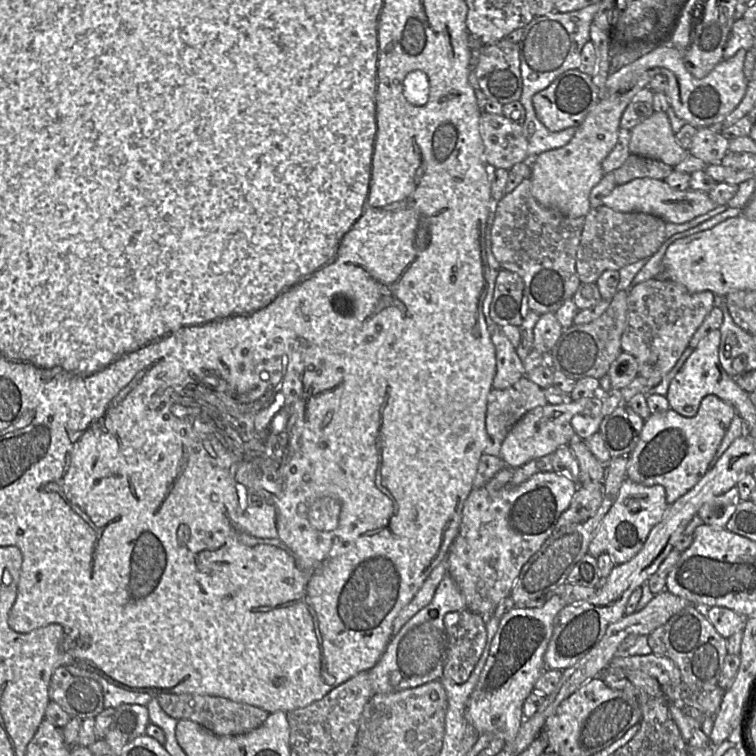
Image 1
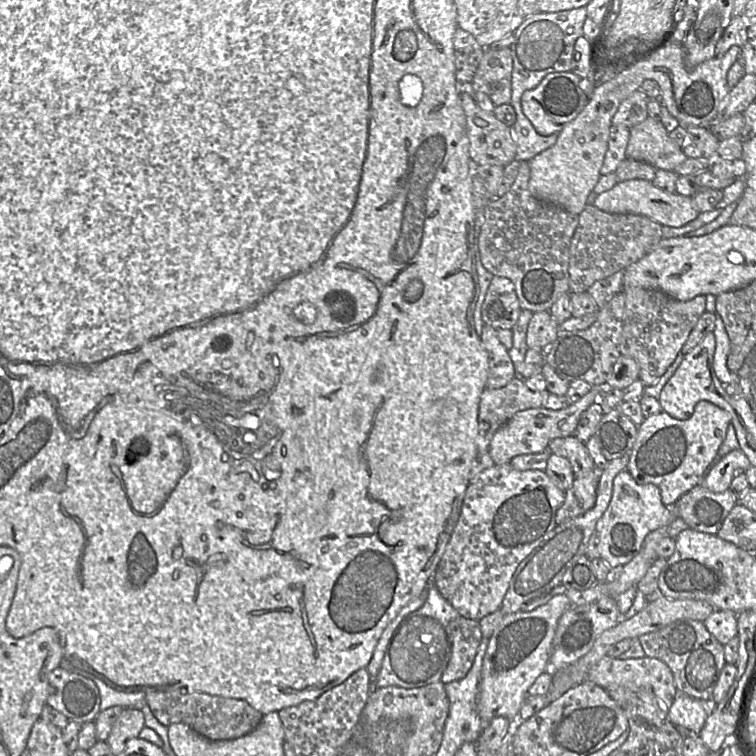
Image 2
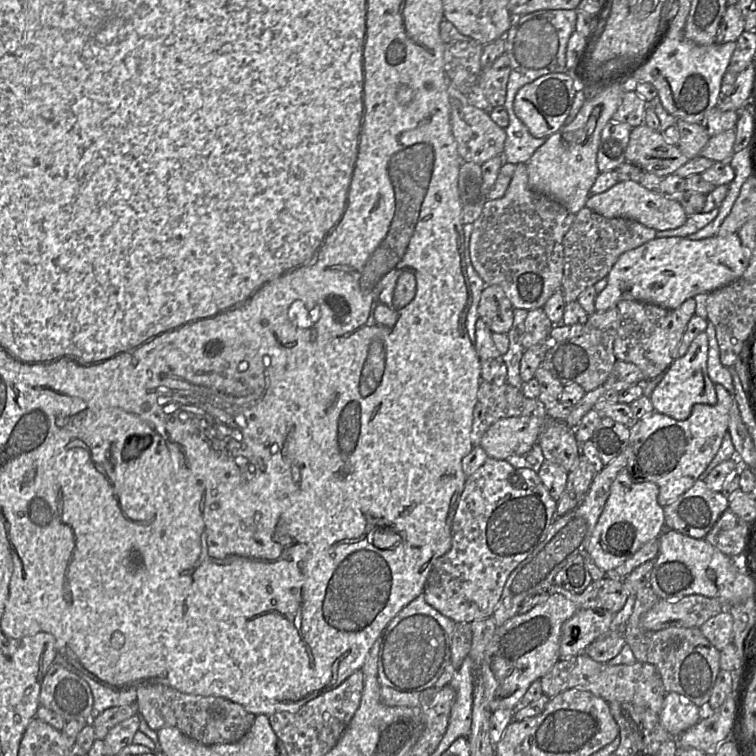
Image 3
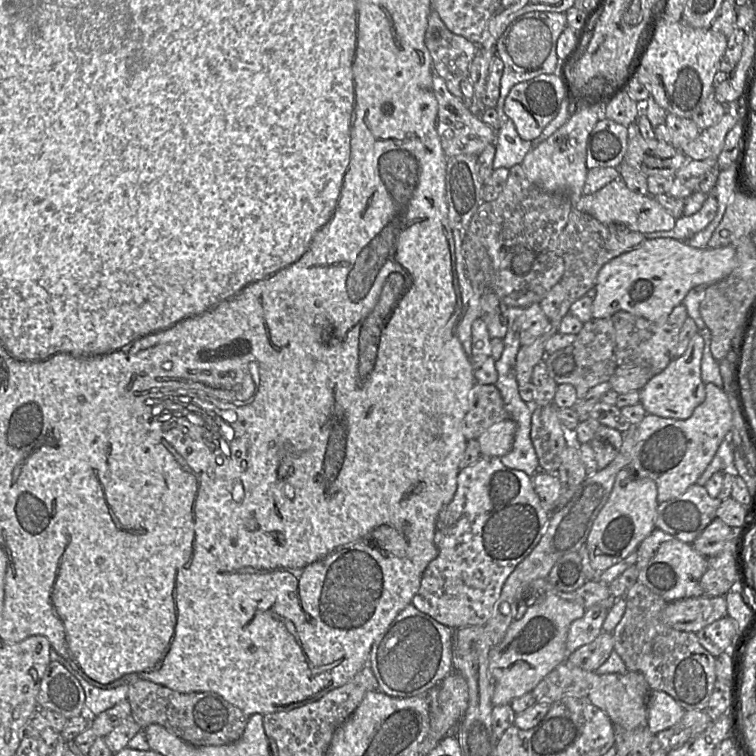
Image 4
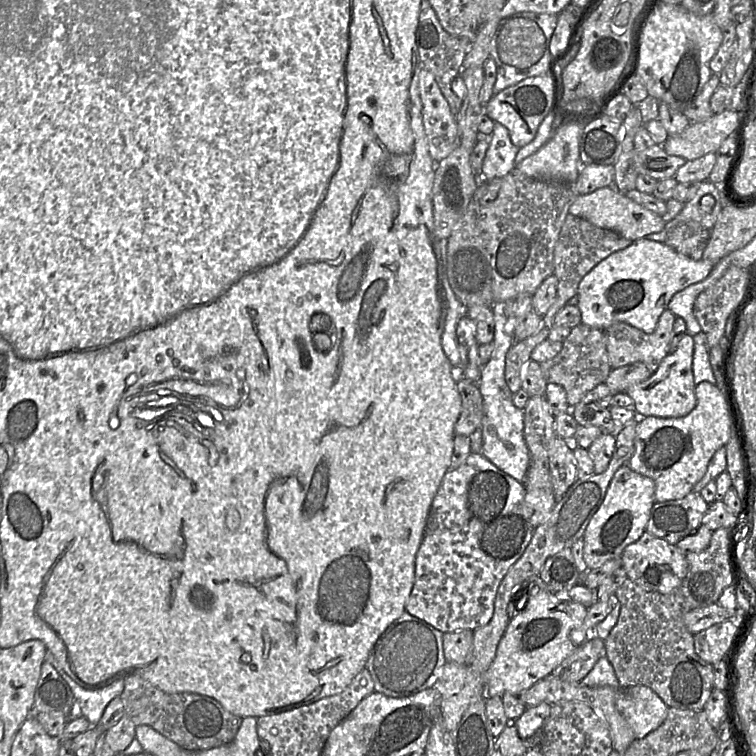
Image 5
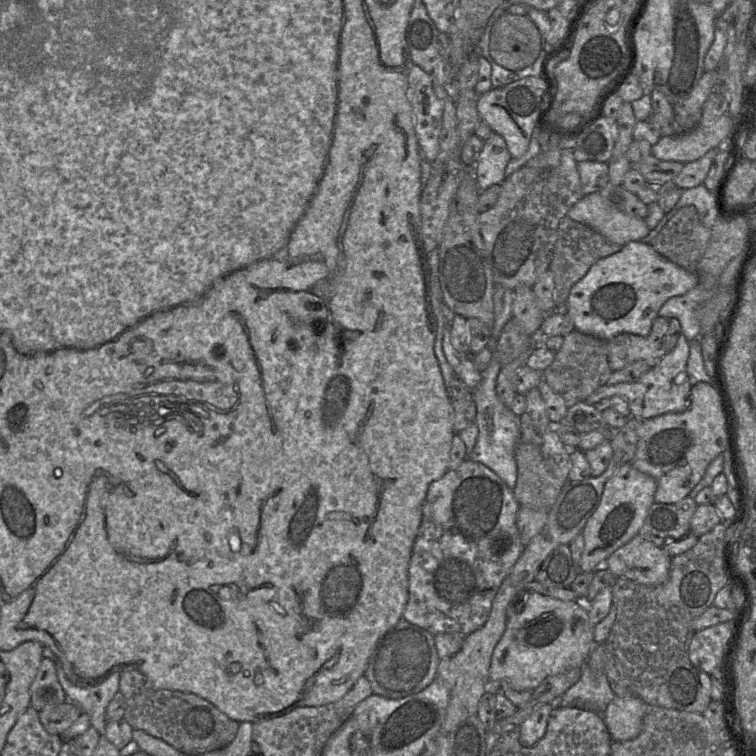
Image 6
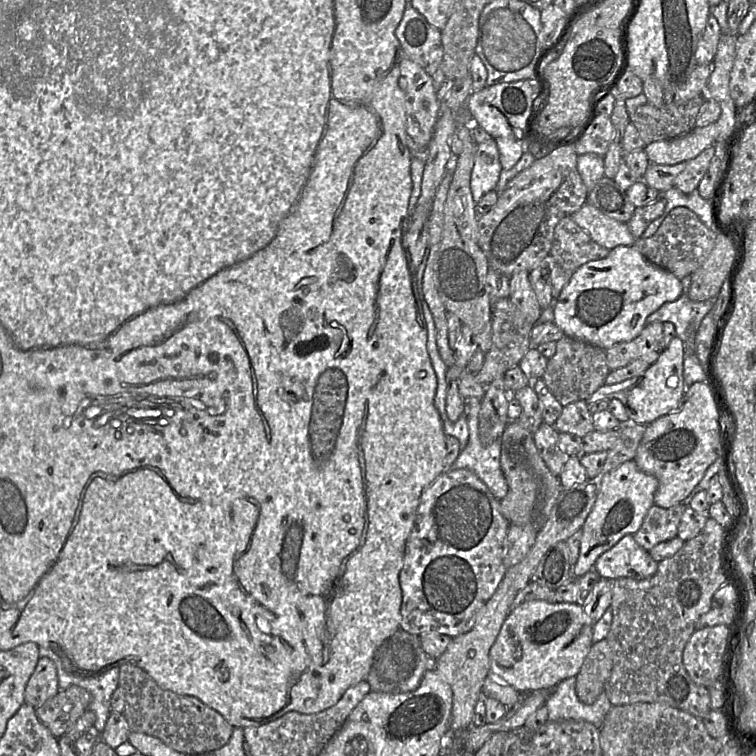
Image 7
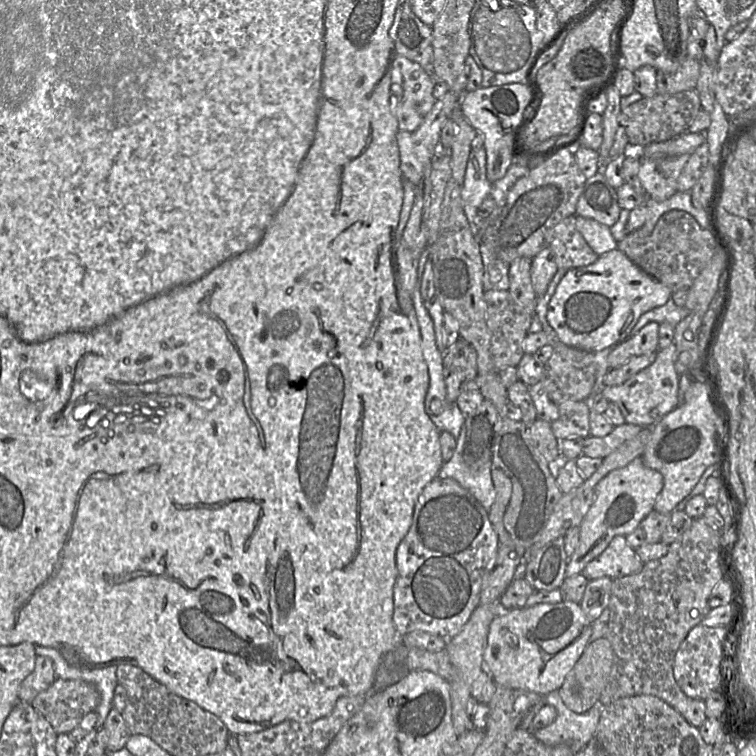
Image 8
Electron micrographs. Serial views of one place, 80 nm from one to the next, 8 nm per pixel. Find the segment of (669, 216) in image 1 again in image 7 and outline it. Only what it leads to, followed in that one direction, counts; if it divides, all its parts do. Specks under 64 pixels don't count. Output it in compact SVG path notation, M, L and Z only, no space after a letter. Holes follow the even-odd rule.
M587 203L569 217L571 217L580 228L587 232L593 241L609 250L617 246L631 246L636 240L629 230L627 223L614 220Z

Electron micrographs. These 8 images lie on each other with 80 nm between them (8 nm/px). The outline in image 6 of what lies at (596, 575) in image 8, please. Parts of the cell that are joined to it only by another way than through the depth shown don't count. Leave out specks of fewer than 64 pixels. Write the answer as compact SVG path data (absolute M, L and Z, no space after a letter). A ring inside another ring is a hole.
M637 535L614 551L604 565L617 578L655 586L668 580L671 559L663 547Z

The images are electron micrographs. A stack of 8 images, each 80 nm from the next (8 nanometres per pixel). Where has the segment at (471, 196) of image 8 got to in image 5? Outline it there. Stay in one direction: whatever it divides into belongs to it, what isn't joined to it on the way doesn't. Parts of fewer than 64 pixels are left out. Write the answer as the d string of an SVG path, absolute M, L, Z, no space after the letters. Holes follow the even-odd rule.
M495 123L478 175L479 182L506 176L516 166L515 157L518 151L519 148L511 142L507 128Z

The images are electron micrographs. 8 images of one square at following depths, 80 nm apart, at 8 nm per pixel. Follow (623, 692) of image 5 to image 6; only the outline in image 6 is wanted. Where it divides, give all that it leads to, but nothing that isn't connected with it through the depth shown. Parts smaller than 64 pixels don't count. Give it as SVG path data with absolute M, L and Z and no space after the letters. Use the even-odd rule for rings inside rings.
M615 696L601 714L611 738L614 741L636 738L641 732L648 706L640 698Z

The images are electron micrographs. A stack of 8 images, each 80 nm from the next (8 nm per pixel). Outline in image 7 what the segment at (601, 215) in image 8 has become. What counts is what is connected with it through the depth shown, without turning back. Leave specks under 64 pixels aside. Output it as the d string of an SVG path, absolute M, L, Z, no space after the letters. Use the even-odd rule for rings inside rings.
M606 176L588 191L586 203L597 208L604 215L623 223L627 223L636 210L626 191Z

